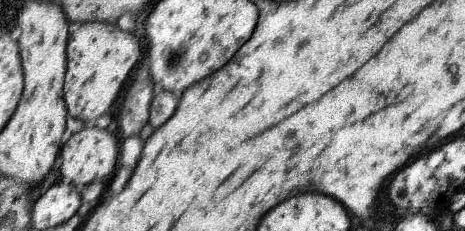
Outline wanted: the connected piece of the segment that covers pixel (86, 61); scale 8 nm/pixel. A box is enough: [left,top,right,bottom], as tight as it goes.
[64,21,142,124]

